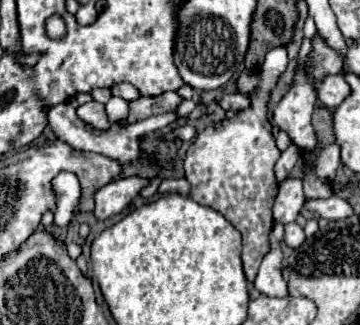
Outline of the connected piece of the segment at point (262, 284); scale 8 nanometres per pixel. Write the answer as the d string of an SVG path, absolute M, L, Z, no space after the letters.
M274 224L274 230L270 234L270 242L272 242L272 250L264 256L258 276L256 276L256 290L264 296L274 296L274 298L286 298L288 296L288 288L286 288L286 280L282 278L282 252L280 252L280 242L284 236L284 226L282 224Z

